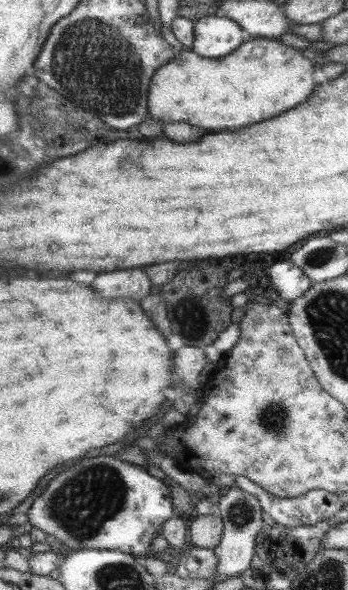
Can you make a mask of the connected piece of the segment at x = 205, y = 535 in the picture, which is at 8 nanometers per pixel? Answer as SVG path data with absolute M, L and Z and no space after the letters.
M220 513L199 515L189 527L194 547L214 550L222 543L225 523Z

